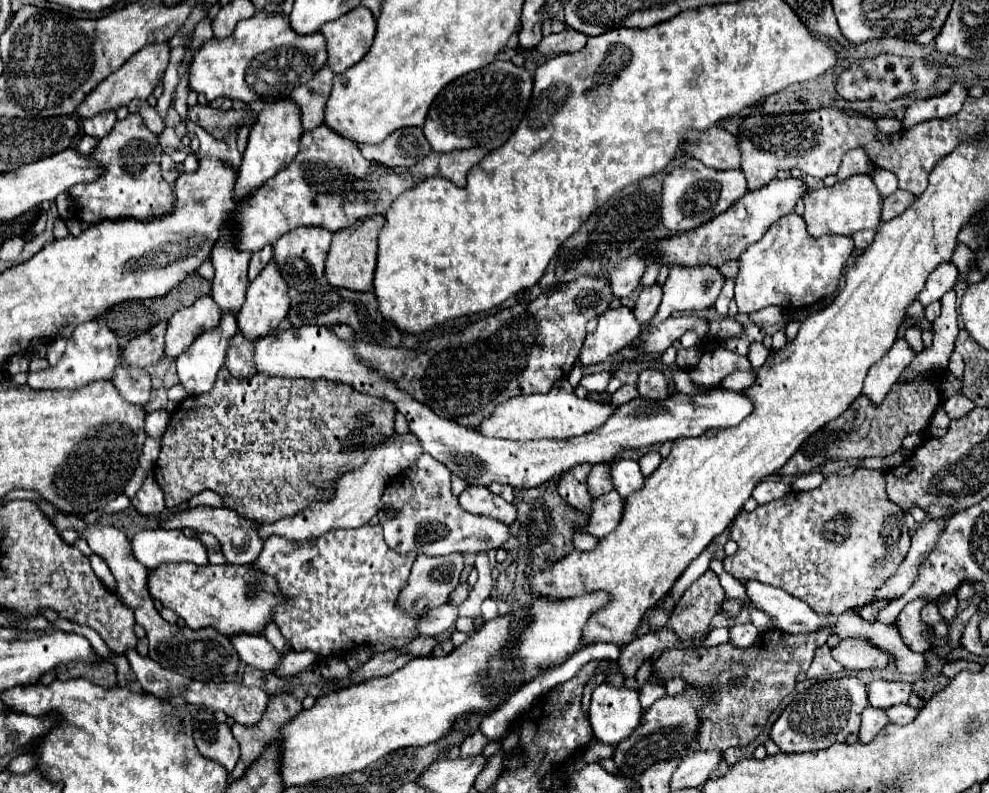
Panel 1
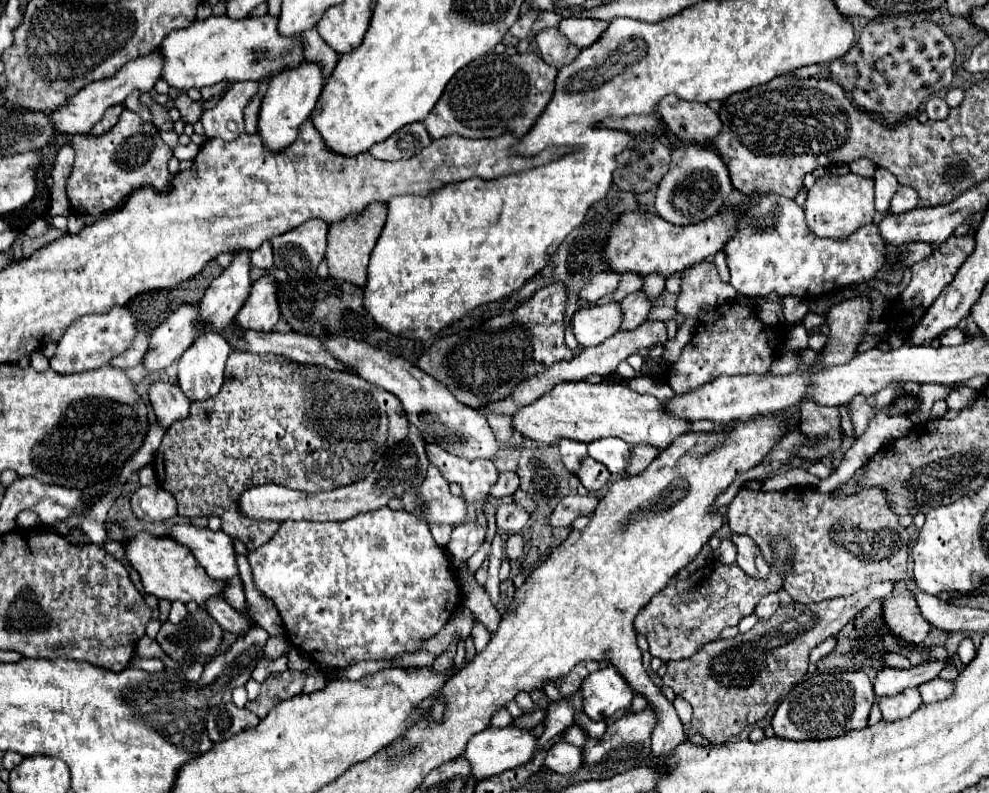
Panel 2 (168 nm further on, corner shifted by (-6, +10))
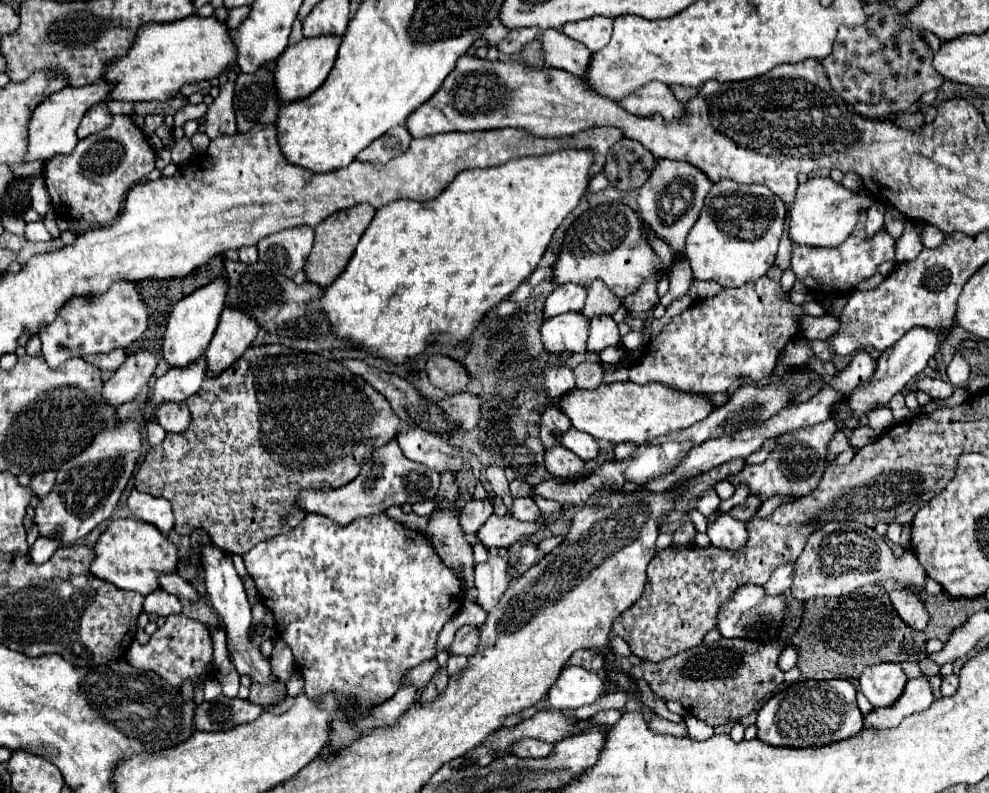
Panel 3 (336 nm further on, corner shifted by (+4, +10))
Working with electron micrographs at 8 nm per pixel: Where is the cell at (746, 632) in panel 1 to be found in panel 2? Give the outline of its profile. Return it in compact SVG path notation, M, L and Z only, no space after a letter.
M771 593L771 595L767 595L767 597L763 597L763 599L759 601L759 605L755 607L755 615L757 615L759 619L771 617L771 615L777 611L777 607L779 607L777 593Z

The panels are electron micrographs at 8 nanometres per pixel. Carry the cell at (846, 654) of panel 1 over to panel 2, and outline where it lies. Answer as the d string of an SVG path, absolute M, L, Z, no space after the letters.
M887 597L883 601L885 627L903 641L919 645L925 641L931 625L921 617L917 601L913 597Z

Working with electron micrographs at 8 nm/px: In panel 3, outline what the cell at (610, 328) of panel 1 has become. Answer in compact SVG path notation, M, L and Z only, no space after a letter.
M563 313L545 319L541 325L541 341L551 355L559 353L585 353L589 319L581 313Z

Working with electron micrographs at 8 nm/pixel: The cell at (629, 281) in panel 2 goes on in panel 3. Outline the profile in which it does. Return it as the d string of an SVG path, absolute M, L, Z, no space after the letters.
M595 281L591 287L589 287L589 295L585 305L581 312L589 319L595 316L611 315L619 309L621 301L611 293L607 291L607 287L601 283L601 281Z

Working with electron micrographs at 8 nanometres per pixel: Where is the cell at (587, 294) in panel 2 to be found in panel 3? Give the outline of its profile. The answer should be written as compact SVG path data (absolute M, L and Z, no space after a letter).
M565 283L559 285L545 301L545 311L543 317L555 317L561 313L569 313L569 311L581 311L587 299L587 289L575 283Z

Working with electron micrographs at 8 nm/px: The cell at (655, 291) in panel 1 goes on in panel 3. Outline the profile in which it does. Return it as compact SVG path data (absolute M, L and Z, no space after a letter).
M593 317L589 325L587 353L601 353L609 345L619 343L619 329L613 317Z

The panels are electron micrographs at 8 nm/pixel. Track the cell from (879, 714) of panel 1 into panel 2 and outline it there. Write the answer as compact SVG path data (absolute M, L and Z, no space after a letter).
M905 689L893 697L877 697L883 721L897 721L921 707L921 697L917 689Z

